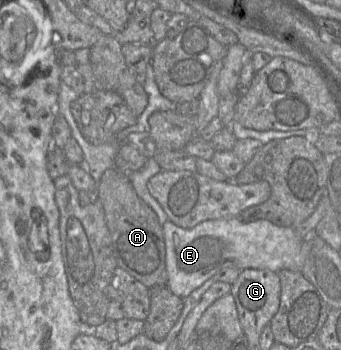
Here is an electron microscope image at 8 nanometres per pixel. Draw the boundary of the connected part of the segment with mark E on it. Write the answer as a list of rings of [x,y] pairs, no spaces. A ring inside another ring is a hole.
[[[226,217],[206,220],[191,229],[184,229],[167,220],[163,224],[166,248],[167,286],[173,294],[185,298],[223,268],[258,269],[279,272],[287,269],[301,272],[304,262],[311,250],[311,241],[301,239],[294,228],[275,225],[268,220],[243,222],[238,217]]]

